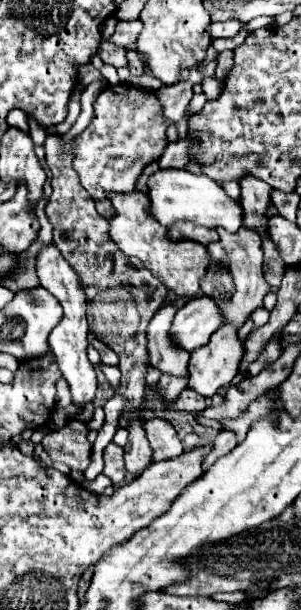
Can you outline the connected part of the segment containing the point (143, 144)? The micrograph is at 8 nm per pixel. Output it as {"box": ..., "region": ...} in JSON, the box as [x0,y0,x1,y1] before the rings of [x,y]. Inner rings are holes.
{"box":[74,84,168,218],"region":[[[128,84],[108,86],[94,102],[92,124],[74,140],[74,170],[82,186],[96,202],[102,218],[112,218],[116,212],[104,192],[132,192],[142,170],[158,160],[168,146],[162,106],[154,92],[138,90]]]}

